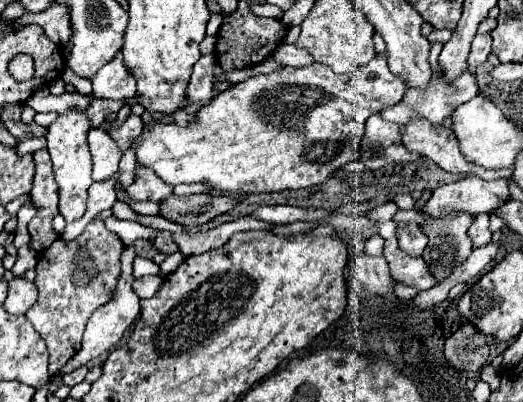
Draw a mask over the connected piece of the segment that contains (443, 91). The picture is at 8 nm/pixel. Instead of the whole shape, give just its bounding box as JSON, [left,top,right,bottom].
[382,44,478,126]

